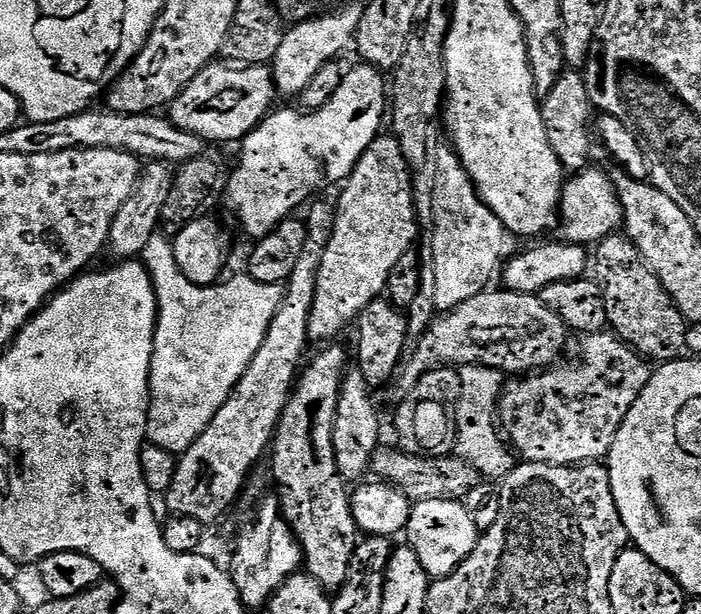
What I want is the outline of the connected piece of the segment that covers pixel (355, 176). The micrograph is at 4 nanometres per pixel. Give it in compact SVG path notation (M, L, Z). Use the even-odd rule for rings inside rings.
M391 134L377 135L374 142L370 142L370 146L366 150L366 154L362 154L362 158L356 164L356 169L349 174L348 179L344 181L339 189L340 201L335 201L336 221L332 223L332 233L330 234L330 242L326 246L326 250L320 256L320 265L318 266L318 274L316 275L316 289L314 290L314 302L310 310L308 318L308 338L309 341L324 340L320 342L332 342L336 335L347 326L348 323L359 321L362 310L366 310L366 306L370 306L370 302L381 299L385 295L388 279L390 278L390 270L394 270L394 266L398 266L398 262L407 252L413 251L414 245L417 243L416 232L418 233L418 225L416 222L416 207L414 206L414 194L412 193L412 175L408 169L406 158L402 158L402 150L398 146L395 136Z

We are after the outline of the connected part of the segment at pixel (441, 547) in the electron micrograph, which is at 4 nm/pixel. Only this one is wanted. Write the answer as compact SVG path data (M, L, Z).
M417 500L411 505L406 529L407 543L418 554L418 562L422 562L429 577L449 576L476 549L476 542L480 539L482 532L481 529L476 529L476 520L471 515L475 516L459 500Z

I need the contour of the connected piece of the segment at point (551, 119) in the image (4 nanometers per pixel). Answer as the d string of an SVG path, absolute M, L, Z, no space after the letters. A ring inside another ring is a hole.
M576 70L561 72L558 82L554 82L550 91L543 93L540 113L546 126L546 142L550 142L550 150L554 150L565 173L579 174L585 171L589 167L588 159L592 156L590 125L594 120L594 108L583 75Z

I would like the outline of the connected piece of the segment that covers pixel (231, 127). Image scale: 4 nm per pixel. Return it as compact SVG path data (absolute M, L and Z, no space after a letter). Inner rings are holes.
M213 62L203 68L186 86L186 90L182 90L182 94L172 101L170 119L183 132L200 136L205 142L240 142L268 115L273 107L272 99L277 99L277 96L271 67L229 66L224 62Z

